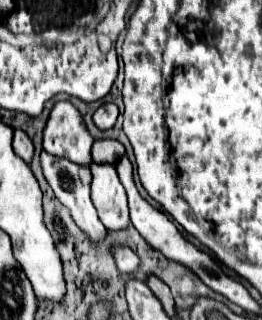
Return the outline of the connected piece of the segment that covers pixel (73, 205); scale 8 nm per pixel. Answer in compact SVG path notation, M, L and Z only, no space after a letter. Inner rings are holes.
M42 152L40 156L42 160L42 170L44 170L44 176L48 180L48 184L52 186L56 198L70 210L70 216L74 218L76 226L86 234L86 238L92 242L92 244L100 244L108 238L108 228L100 222L98 218L98 212L90 200L90 182L92 182L92 174L88 168L84 166L78 166L66 158L56 158L56 156L50 156L48 152Z

